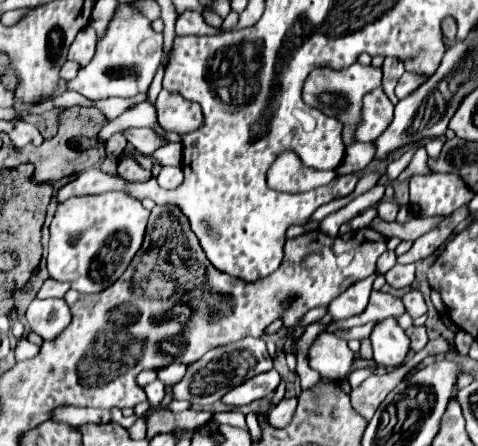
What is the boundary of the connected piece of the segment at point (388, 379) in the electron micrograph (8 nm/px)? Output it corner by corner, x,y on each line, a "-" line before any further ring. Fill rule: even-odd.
396,368
396,372
392,374
384,374
384,376
370,376
366,378
358,388
354,388
350,392
350,402
352,408
356,408
356,412
360,412
366,420
370,420
376,412
376,408
380,406
380,402
388,396
388,392
394,390
394,386
398,382
402,382
406,374
-
396,376
396,380
394,380

